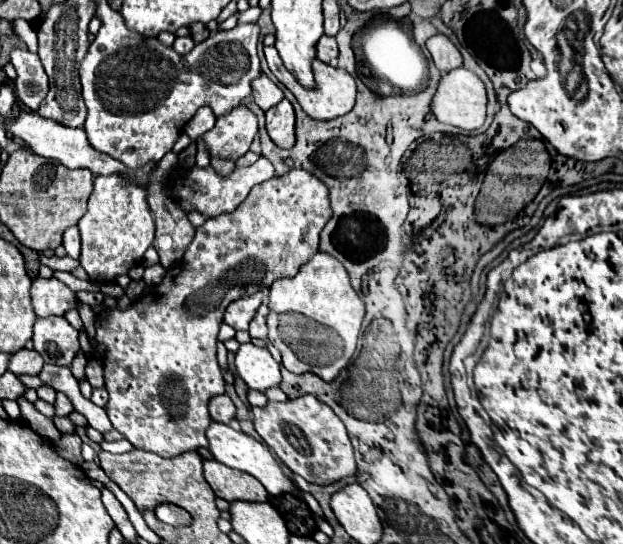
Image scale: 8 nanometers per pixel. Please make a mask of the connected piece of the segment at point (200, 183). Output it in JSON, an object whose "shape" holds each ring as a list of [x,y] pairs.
{"shape":[[[261,157],[251,167],[235,167],[227,177],[221,177],[211,165],[203,167],[203,169],[193,165],[191,171],[183,171],[181,167],[175,167],[171,171],[167,183],[163,185],[163,189],[171,199],[177,197],[177,203],[185,213],[199,211],[205,217],[215,217],[215,215],[221,215],[221,213],[231,213],[249,195],[253,185],[269,181],[271,177],[275,177],[275,169],[273,169],[269,159]]]}

